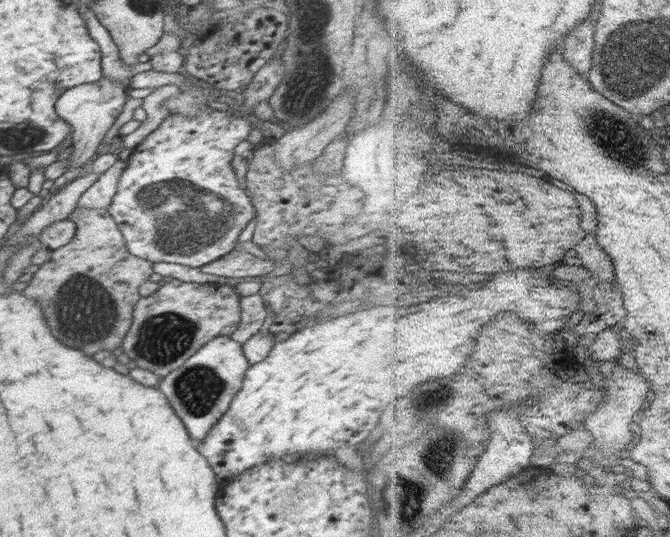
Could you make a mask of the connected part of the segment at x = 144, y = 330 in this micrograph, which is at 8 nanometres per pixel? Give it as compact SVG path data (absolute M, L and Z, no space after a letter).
M172 279L147 297L141 297L133 310L133 321L130 330L121 342L122 352L136 362L136 366L165 377L188 360L203 344L220 335L230 336L241 320L241 300L238 300L232 285L219 283L191 283Z

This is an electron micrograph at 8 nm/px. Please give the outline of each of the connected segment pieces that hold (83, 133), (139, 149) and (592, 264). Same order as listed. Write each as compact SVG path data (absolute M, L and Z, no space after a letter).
M101 78L92 84L74 86L68 92L64 92L56 102L56 112L62 120L72 126L72 153L68 158L68 169L80 169L88 164L90 158L96 154L98 145L106 136L108 129L114 124L116 117L123 109L129 88L120 83L114 83L109 78Z
M208 107L192 118L182 116L181 114L169 114L154 132L148 134L140 144L132 148L126 166L117 182L116 192L112 197L112 202L107 208L111 216L115 219L116 224L120 227L130 254L140 259L146 259L152 263L167 262L199 268L206 263L214 262L216 259L223 257L236 248L238 236L240 236L242 230L244 230L245 226L256 214L254 204L252 204L250 197L248 197L246 192L238 185L238 178L231 165L232 158L234 158L234 148L236 148L240 142L246 140L251 128L252 126L249 121L243 117L236 117L231 111L218 111Z
M588 233L585 241L575 250L583 264L594 274L598 282L617 282L617 270L612 256L601 245L598 233Z

